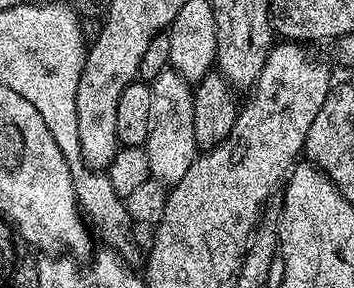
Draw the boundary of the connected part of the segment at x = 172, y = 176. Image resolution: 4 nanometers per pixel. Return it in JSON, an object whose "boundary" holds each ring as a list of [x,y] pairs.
{"boundary":[[[170,68],[154,78],[151,92],[151,128],[144,147],[147,161],[151,164],[151,175],[166,184],[183,180],[187,168],[198,156],[195,140],[195,108],[193,107],[193,86],[183,76]]]}

